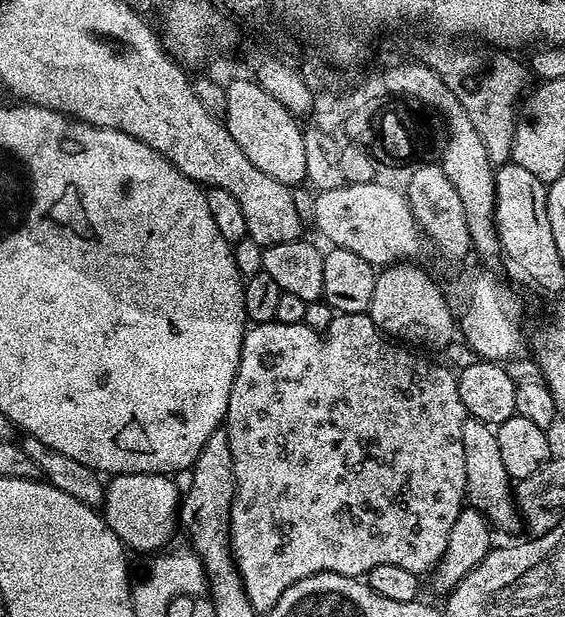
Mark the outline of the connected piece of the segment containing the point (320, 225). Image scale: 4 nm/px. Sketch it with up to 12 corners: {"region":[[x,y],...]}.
{"region":[[403,189],[322,190],[314,230],[372,266],[423,246]]}

